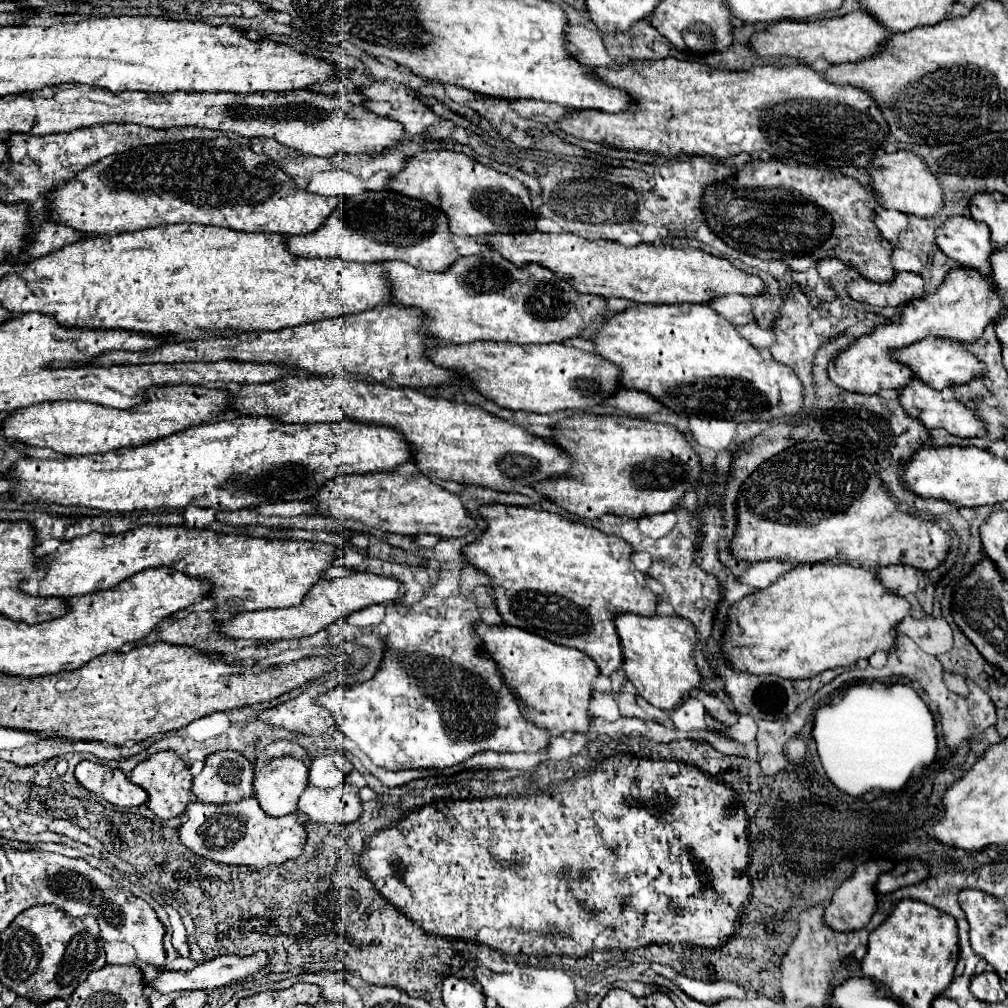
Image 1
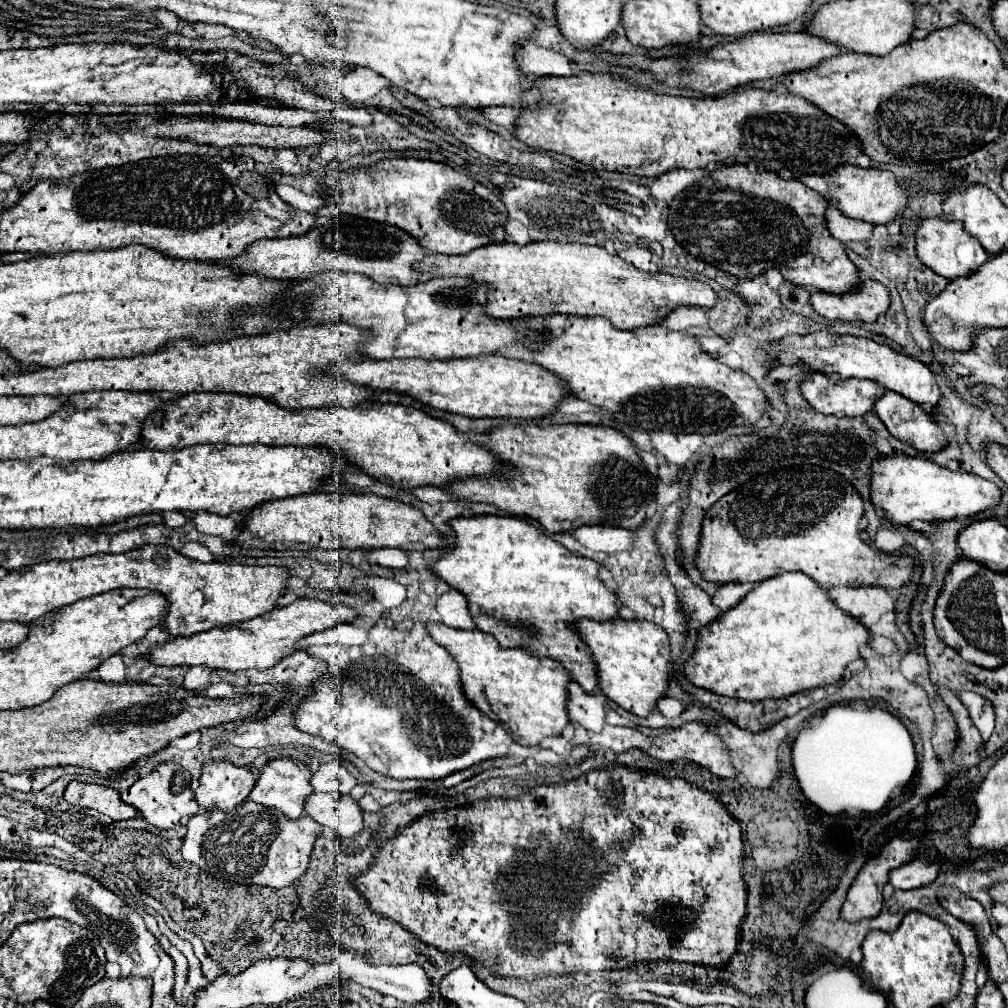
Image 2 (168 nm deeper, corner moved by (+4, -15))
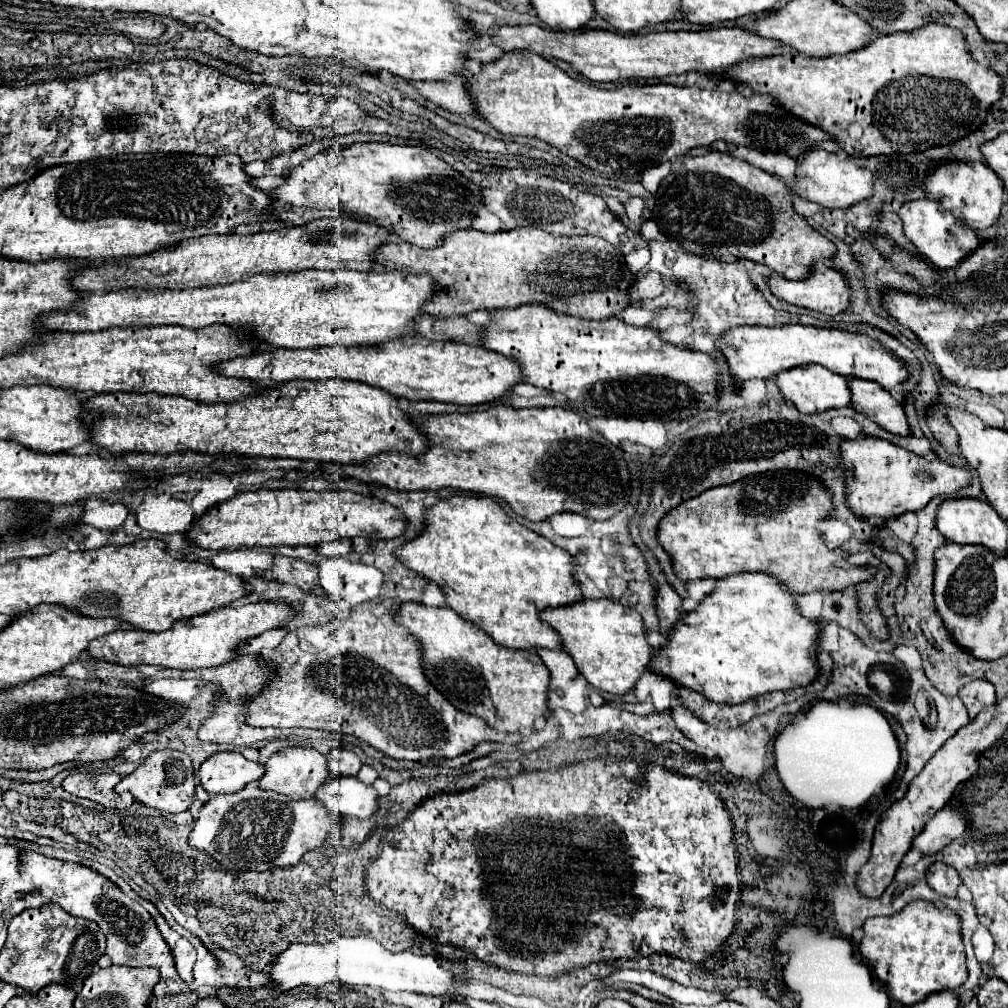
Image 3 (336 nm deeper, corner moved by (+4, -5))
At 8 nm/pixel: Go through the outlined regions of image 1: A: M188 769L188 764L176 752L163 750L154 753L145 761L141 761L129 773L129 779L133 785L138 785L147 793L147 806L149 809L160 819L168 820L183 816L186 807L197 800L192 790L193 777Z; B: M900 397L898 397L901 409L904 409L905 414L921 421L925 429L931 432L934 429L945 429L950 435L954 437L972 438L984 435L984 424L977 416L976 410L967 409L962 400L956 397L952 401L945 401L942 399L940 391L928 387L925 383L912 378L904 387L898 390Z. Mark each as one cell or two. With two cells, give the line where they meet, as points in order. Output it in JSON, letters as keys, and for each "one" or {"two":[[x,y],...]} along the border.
{"A":"one","B":"one"}

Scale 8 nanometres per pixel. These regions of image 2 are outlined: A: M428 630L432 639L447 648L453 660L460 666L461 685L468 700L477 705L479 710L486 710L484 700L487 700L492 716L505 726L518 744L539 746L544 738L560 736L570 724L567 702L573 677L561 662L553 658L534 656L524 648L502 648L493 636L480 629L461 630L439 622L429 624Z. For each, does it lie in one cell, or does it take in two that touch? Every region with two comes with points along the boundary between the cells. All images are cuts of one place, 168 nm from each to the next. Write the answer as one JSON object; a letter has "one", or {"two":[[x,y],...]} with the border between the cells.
{"A":"one"}

